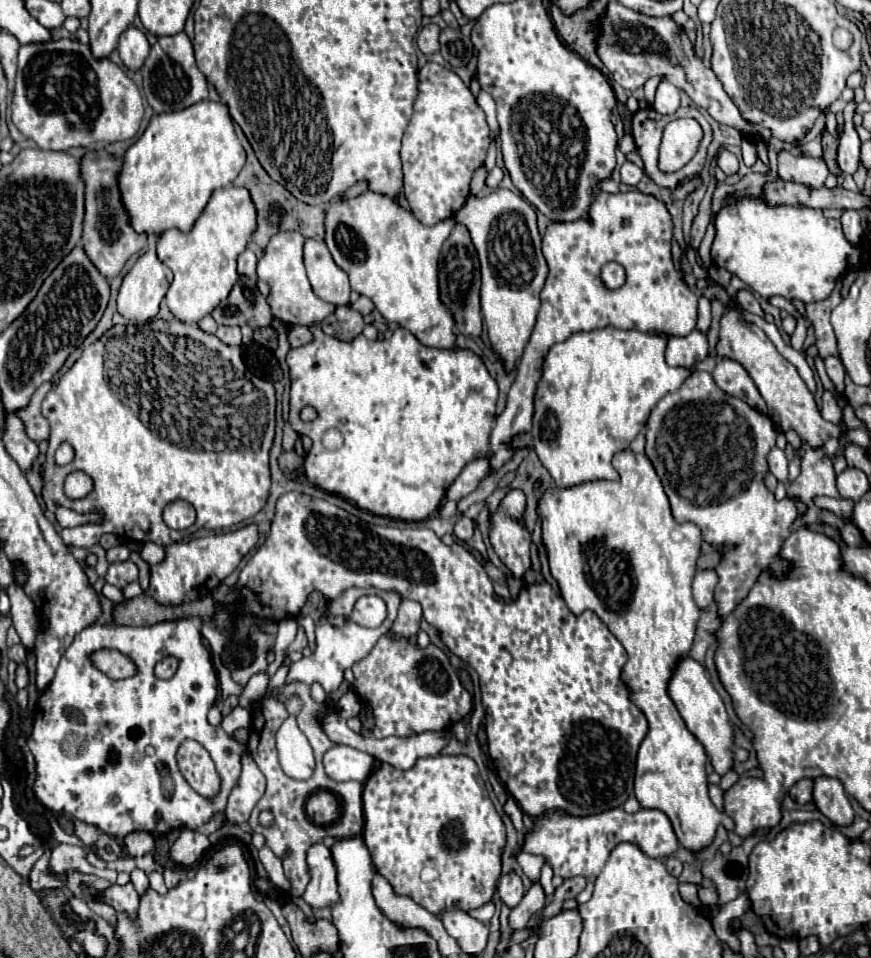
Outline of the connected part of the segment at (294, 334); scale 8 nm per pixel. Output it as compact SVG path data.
M291 326L287 340L289 340L291 348L299 348L311 340L311 332L307 326Z

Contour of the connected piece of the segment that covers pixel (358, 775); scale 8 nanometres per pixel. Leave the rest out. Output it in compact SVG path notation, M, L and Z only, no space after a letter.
M343 744L333 746L323 756L327 776L337 782L345 782L345 780L365 782L367 776L371 776L373 772L373 762L375 762L373 756Z

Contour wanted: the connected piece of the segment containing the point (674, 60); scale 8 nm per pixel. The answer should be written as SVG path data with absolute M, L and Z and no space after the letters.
M609 2L605 14L599 18L595 28L597 28L597 36L595 36L597 50L595 52L601 58L601 62L607 66L607 70L611 72L613 80L619 82L625 90L635 92L643 88L643 84L649 78L661 76L665 82L675 84L679 90L683 90L695 102L695 106L705 108L717 122L737 128L745 138L753 142L761 140L753 124L743 120L741 112L737 110L737 106L731 102L731 98L723 90L715 72L703 66L683 26L677 24L671 16L655 18L655 16L629 10L619 2Z

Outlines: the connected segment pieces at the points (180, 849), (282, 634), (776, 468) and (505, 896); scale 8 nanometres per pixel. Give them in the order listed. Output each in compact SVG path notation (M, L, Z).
M181 830L181 836L171 846L171 858L183 862L183 866L191 866L203 858L207 848L211 848L207 836L193 830Z
M283 620L279 624L279 632L277 632L277 638L275 638L275 660L267 666L267 672L273 676L277 672L277 668L281 666L283 662L283 656L287 652L287 646L295 640L295 634L297 634L297 622L295 620Z
M773 448L769 452L769 472L783 484L787 484L787 458L785 452L779 448Z
M509 872L509 874L501 876L501 880L497 884L497 892L499 892L503 904L507 904L509 908L515 908L519 904L519 900L523 898L525 888L523 888L521 878L515 872Z

